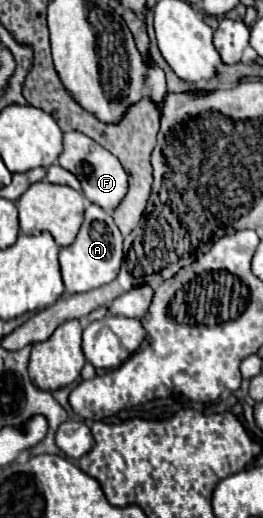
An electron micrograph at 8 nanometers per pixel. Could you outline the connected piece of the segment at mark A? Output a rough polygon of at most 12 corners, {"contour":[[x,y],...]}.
{"contour":[[89,203],[77,239],[61,247],[65,291],[117,277],[123,235]]}

